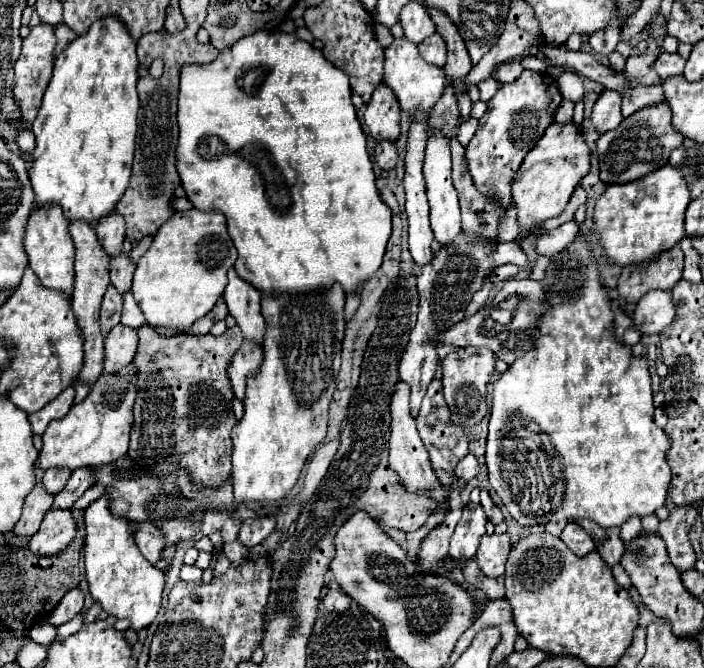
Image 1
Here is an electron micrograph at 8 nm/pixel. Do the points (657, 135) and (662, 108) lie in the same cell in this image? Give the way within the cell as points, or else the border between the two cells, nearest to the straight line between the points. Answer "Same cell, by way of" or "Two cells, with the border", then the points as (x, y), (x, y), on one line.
Same cell, by way of (659, 131)

